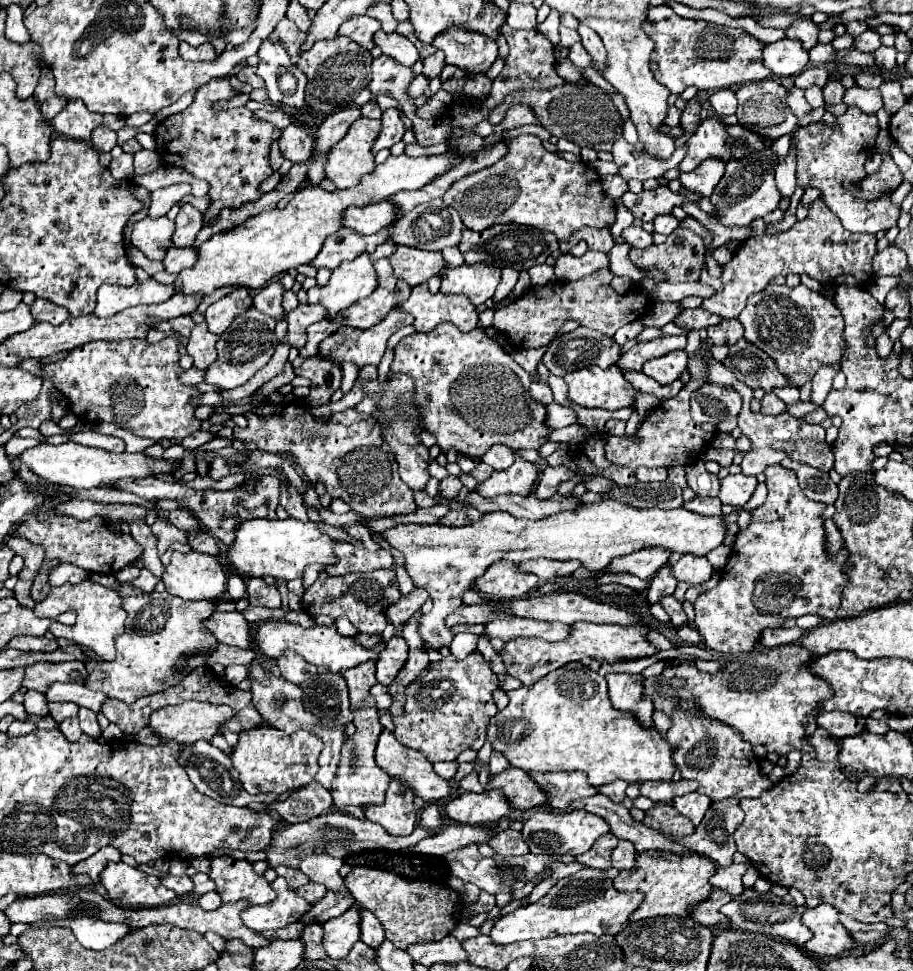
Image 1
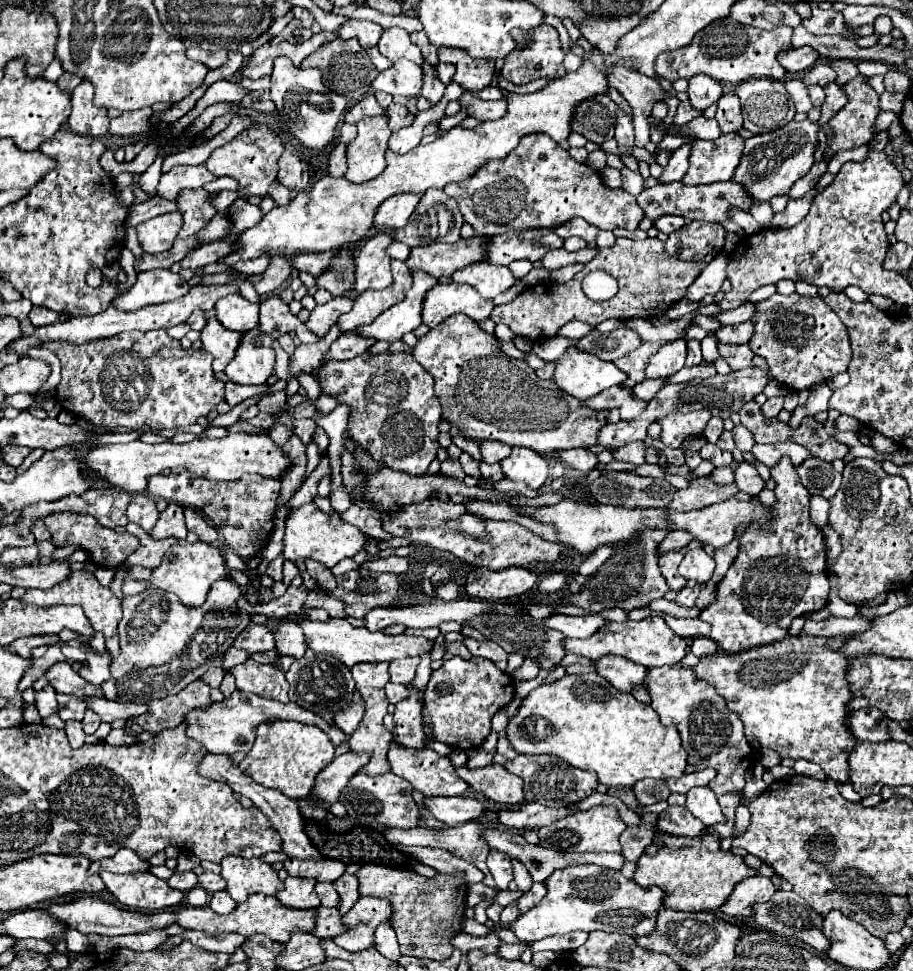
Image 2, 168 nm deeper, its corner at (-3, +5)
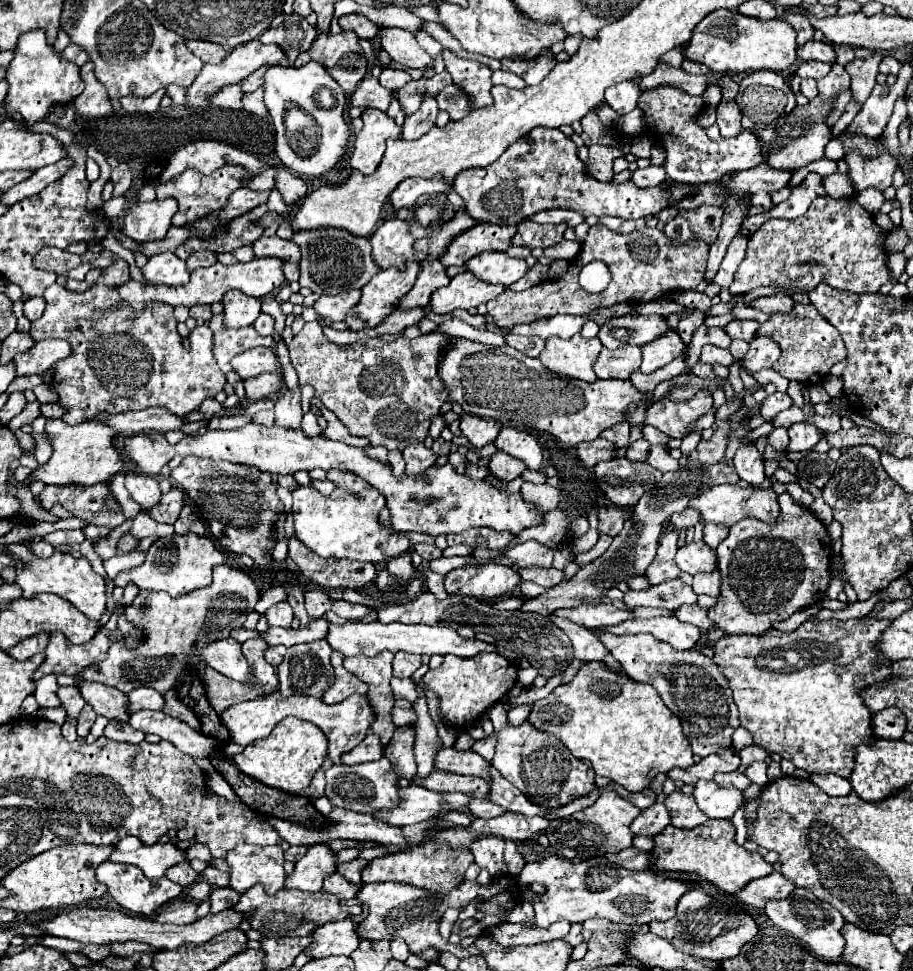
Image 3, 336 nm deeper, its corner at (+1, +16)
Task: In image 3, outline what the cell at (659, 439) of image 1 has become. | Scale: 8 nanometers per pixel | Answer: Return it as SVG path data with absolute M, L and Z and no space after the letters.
M700 390L688 402L660 400L652 408L648 408L646 424L658 428L666 436L684 438L688 424L706 414L710 408L712 408L712 394L708 394L706 390Z

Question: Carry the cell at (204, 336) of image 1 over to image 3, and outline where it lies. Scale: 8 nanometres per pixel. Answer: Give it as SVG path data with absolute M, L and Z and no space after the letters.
M222 314L212 316L212 320L208 322L210 330L214 332L214 346L212 346L212 354L220 366L220 370L226 374L232 370L230 366L230 358L248 350L248 348L256 348L256 346L273 347L274 339L272 336L260 336L252 326L244 326L244 328L226 328L222 322Z

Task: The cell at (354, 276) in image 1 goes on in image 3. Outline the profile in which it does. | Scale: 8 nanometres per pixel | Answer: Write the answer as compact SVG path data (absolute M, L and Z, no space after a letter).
M384 220L376 226L376 230L370 236L372 244L372 260L376 260L376 266L382 270L386 268L402 268L406 262L414 260L414 238L408 232L408 226L398 220Z

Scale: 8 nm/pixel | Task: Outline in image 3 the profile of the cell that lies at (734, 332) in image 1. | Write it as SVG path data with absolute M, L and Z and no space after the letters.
M732 320L730 324L724 326L724 332L730 336L730 338L740 338L740 340L746 340L750 342L758 330L758 322L754 320Z

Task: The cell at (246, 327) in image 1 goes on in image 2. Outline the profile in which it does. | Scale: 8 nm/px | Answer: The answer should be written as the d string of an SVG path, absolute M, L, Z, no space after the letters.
M258 327L244 333L240 351L228 363L226 375L238 385L264 385L274 375L274 351L270 347L270 335L264 335Z

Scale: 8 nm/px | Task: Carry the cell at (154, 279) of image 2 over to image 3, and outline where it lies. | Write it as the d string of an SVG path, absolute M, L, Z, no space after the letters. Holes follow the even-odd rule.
M156 254L148 258L148 262L140 268L142 276L148 284L166 284L166 286L180 286L188 282L188 270L184 260L176 254ZM170 260L170 262L164 262Z

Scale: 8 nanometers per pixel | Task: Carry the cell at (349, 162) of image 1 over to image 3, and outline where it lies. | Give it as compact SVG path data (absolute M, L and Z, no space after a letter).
M366 108L362 112L362 120L364 128L356 136L354 152L350 156L350 168L362 174L372 174L384 156L386 140L400 138L400 128L386 112L374 108Z

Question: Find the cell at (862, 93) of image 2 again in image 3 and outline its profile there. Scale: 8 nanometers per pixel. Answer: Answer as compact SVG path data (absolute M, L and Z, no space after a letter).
M874 54L868 60L852 60L850 64L846 64L846 72L852 78L852 100L856 102L866 102L866 98L870 96L872 88L876 86L876 74L878 74L878 64L880 64L882 56Z

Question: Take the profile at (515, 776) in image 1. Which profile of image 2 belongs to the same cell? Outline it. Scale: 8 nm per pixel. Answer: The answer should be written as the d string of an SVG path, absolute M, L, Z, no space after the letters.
M492 763L488 767L482 767L482 769L460 767L460 769L456 769L456 773L474 791L482 793L490 801L496 801L496 803L502 803L502 805L524 803L522 781L516 779L516 775L504 771L504 767L500 767L496 763Z

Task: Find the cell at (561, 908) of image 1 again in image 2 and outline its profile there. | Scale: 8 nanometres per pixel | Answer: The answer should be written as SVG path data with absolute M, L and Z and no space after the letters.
M576 865L554 871L546 881L546 897L528 913L522 913L510 927L518 939L534 943L544 937L572 931L608 931L624 935L650 935L656 929L658 911L664 907L666 893L660 887L640 887L620 871Z

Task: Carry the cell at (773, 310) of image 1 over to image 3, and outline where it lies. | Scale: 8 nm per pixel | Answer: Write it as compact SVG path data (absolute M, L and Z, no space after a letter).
M794 304L794 308L786 314L772 314L760 324L756 336L768 336L780 346L782 356L776 360L774 370L784 378L802 384L820 384L836 362L846 360L846 346L840 332L824 320L820 312L816 312L814 304Z

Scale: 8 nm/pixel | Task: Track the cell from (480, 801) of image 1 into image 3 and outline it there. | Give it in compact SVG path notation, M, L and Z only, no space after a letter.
M410 784L400 788L400 804L394 810L382 810L374 816L392 826L408 826L434 818L442 812L444 796L440 792L432 792L424 786Z

